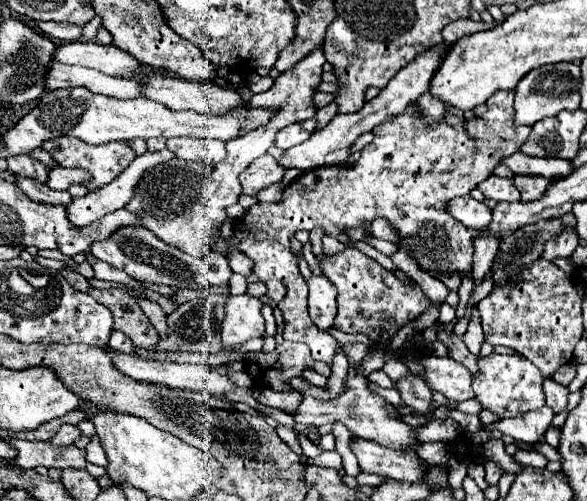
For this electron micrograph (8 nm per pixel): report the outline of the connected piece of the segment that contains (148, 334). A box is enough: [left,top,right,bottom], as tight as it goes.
[89,289,159,349]

